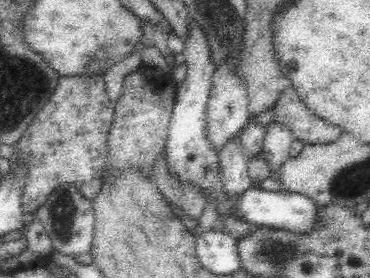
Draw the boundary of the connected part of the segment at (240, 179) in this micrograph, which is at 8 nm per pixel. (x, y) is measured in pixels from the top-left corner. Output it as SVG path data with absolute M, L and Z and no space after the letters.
M239 133L231 135L223 143L218 153L218 161L226 195L239 195L241 191L251 188L252 179L248 174L248 159L244 154Z

